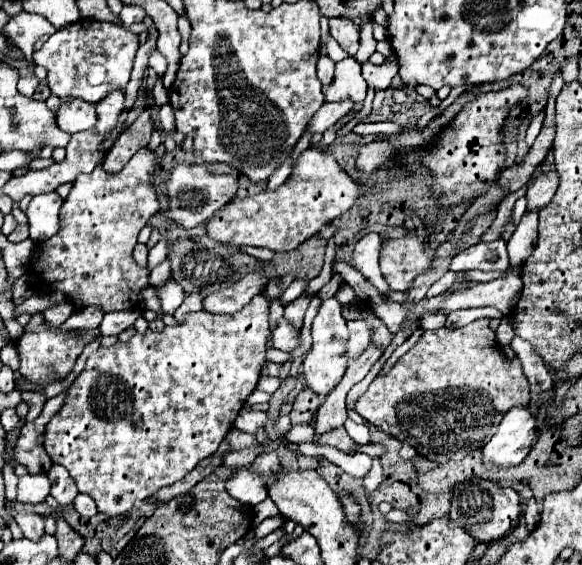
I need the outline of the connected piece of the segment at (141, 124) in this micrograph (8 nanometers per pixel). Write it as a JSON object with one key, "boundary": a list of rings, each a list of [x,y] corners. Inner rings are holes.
{"boundary":[[[143,111],[135,123],[125,129],[117,141],[113,143],[113,147],[107,151],[107,157],[103,159],[103,169],[107,173],[119,173],[127,161],[141,149],[149,143],[151,139],[151,131],[153,131],[153,123],[151,123],[151,113],[149,111]]]}

